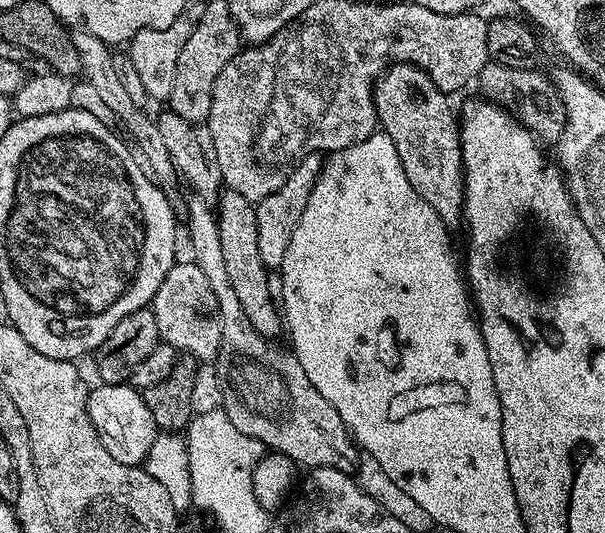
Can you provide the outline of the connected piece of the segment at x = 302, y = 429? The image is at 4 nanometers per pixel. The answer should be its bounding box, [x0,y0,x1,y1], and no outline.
[190,196,359,467]

